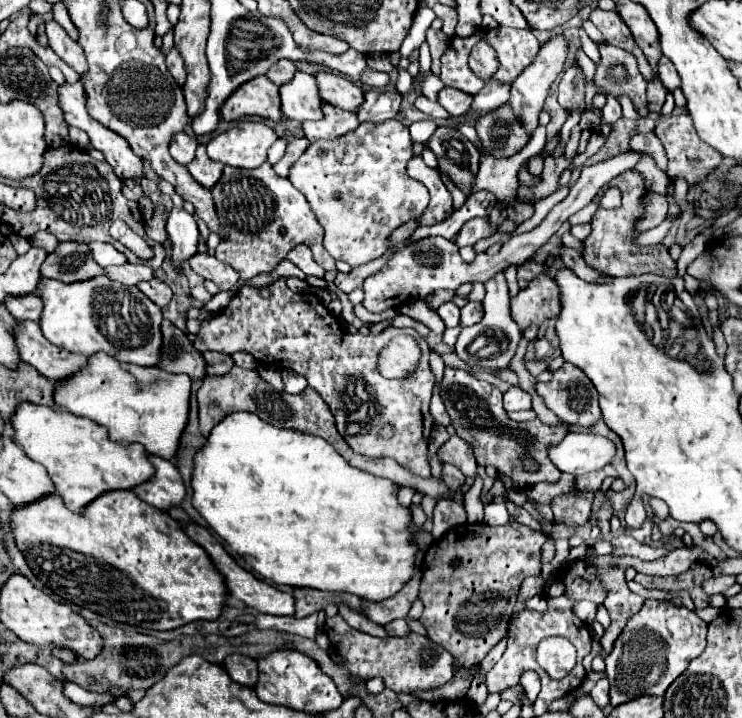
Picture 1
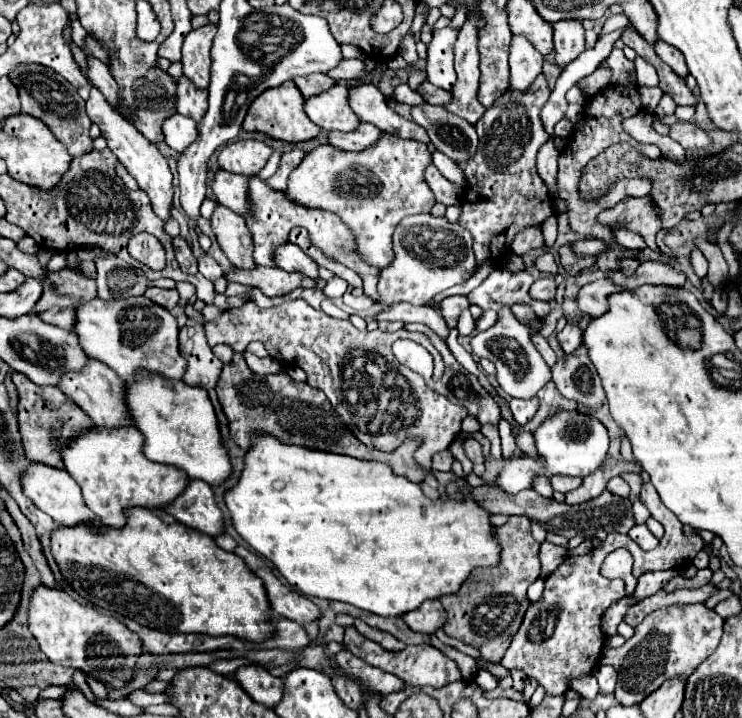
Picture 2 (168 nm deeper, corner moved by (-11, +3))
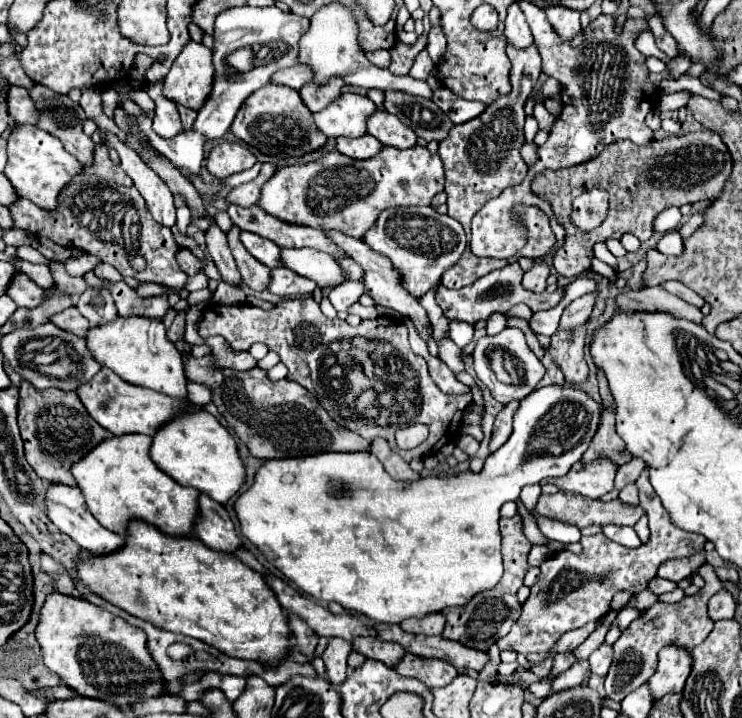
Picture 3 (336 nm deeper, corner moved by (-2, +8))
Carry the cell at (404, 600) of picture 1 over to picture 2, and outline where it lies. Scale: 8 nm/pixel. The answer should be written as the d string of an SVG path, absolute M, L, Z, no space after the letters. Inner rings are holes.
M427 599L417 609L407 611L403 615L403 621L413 631L419 631L419 633L435 633L435 629L443 627L443 623L445 623L443 605L439 603L439 599Z

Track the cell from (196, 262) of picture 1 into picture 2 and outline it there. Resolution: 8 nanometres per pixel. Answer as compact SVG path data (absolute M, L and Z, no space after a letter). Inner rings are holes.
M231 267L231 271L225 273L227 281L243 283L243 285L253 285L261 289L265 295L285 295L293 291L295 287L315 287L315 281L305 277L305 275L295 275L289 271L283 271L279 267L253 267L253 269L239 269Z

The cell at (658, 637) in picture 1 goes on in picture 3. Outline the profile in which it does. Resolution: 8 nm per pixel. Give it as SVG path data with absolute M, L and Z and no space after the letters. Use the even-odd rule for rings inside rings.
M705 563L702 565L698 570L698 574L705 580L705 586L700 592L696 592L691 596L684 596L676 604L656 602L640 618L636 618L622 632L622 636L616 640L616 644L614 644L614 666L610 666L610 672L606 676L606 698L608 700L622 702L622 698L626 698L626 694L634 692L638 686L648 682L650 676L656 670L658 652L666 644L678 644L682 648L692 650L692 648L696 648L698 644L702 644L708 638L708 634L712 632L712 626L714 626L714 622L708 618L708 600L712 598L714 592L722 590L724 586L716 578L714 568L710 564Z

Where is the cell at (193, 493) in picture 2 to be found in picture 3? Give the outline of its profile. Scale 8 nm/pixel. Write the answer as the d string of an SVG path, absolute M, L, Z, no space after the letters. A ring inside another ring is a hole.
M200 494L200 518L194 532L198 540L216 552L234 554L238 548L242 548L242 540L236 534L230 514L206 494Z

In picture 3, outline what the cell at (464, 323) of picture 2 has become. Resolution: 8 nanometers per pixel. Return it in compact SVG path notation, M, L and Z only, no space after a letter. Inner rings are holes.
M450 322L450 338L456 342L456 346L460 346L460 350L464 350L474 338L474 328L466 326L464 322Z

